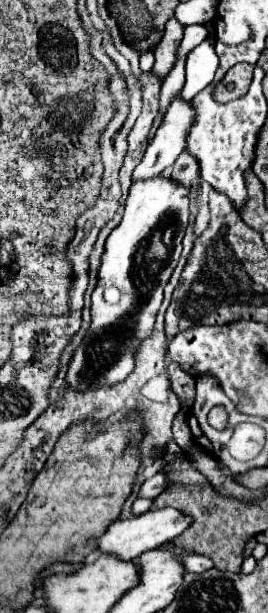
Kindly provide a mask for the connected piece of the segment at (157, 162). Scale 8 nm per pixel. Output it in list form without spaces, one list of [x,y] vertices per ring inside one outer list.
[[[181,92],[171,100],[163,122],[159,124],[151,144],[145,150],[143,160],[133,172],[133,180],[153,178],[161,174],[165,168],[173,166],[177,156],[185,150],[189,128],[195,120],[195,108],[191,100],[183,100]]]

